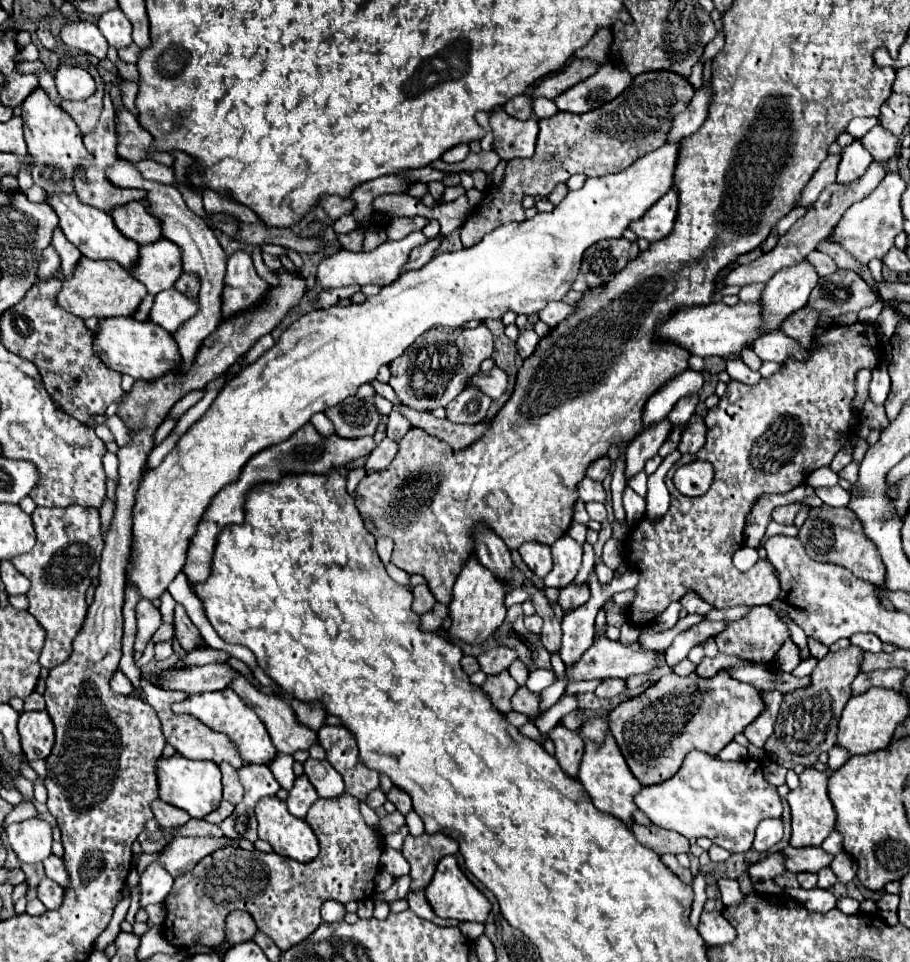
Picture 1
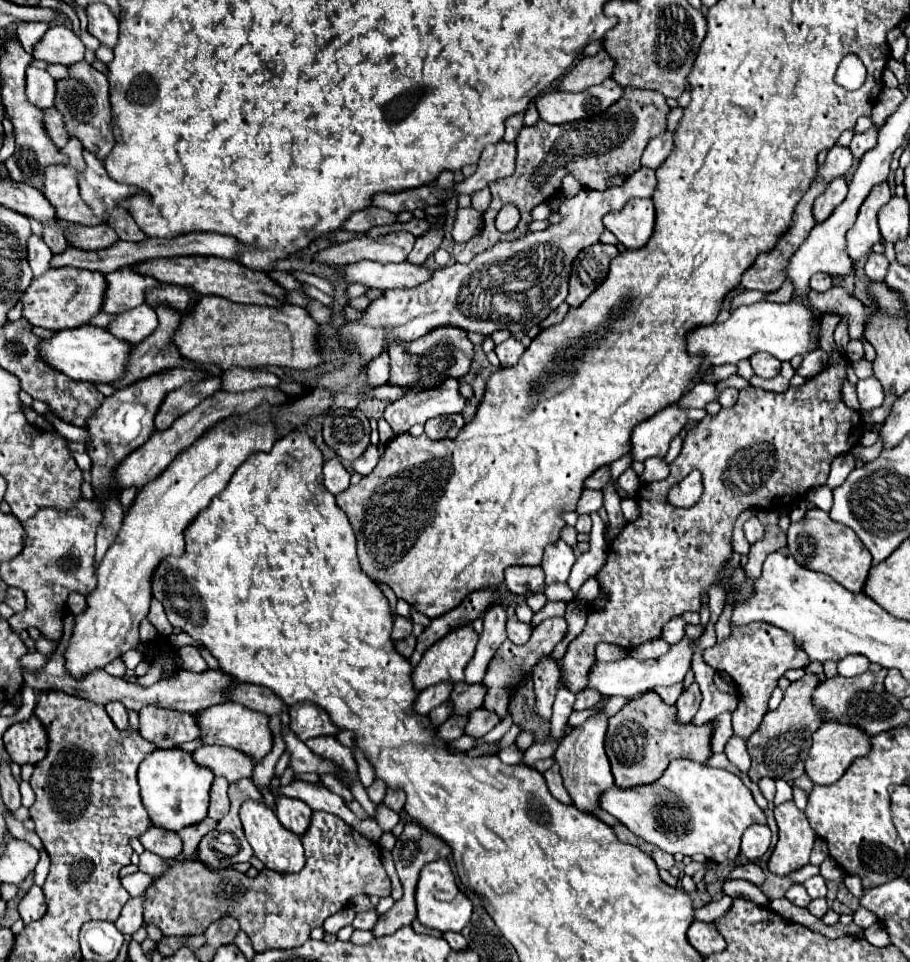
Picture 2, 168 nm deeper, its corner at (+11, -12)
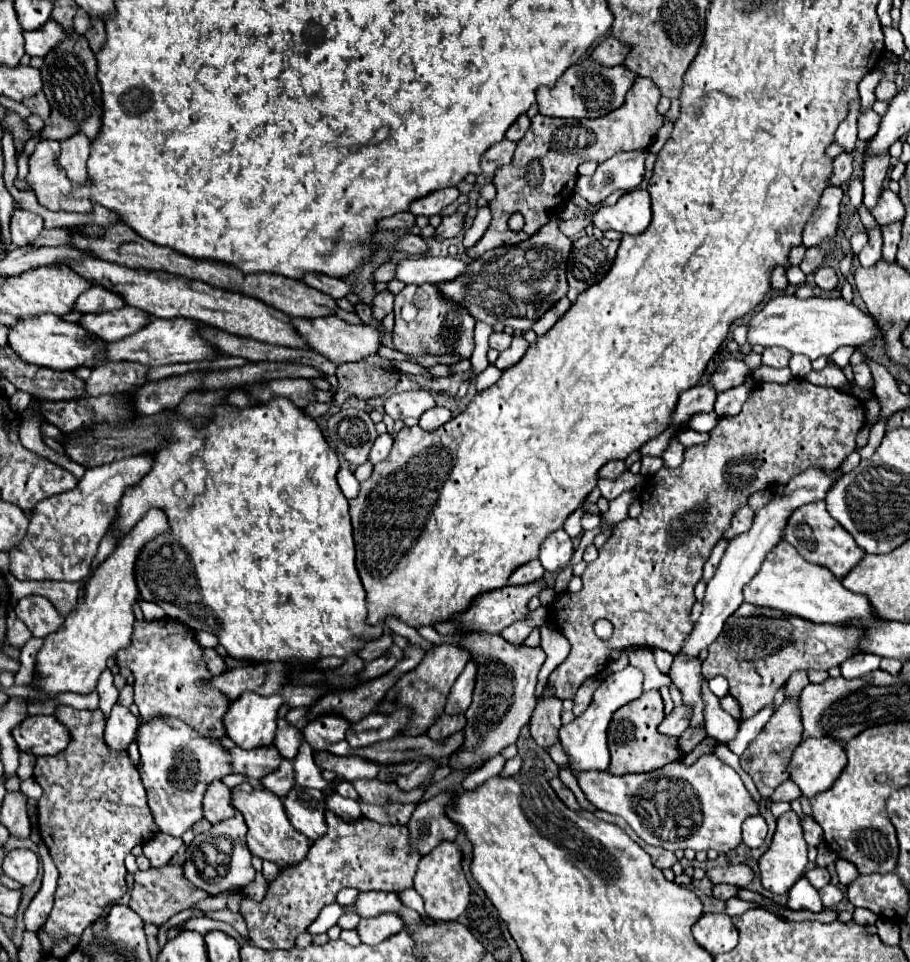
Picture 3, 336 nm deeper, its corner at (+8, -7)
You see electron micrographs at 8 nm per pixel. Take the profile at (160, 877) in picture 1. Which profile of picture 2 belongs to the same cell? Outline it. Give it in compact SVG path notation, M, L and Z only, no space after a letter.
M143 896L129 898L129 902L123 906L121 916L117 918L115 926L123 934L133 934L143 926Z

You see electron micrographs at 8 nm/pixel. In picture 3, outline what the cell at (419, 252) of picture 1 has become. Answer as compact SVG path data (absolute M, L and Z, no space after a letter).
M454 213L454 215L450 215L450 217L444 217L442 223L436 227L434 239L436 239L436 241L452 239L452 237L456 237L456 235L460 233L462 225L464 225L464 215L460 215L460 213Z

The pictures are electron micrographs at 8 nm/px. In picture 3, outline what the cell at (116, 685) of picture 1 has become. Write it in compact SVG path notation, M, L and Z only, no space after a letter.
M116 703L106 723L106 743L112 749L126 749L132 743L138 725L140 725L140 719L134 717L128 711L128 707Z

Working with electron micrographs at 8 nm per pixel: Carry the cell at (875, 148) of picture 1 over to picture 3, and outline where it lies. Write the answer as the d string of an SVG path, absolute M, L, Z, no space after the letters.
M870 109L858 117L858 139L860 143L868 143L874 137L874 131L878 131L878 115Z

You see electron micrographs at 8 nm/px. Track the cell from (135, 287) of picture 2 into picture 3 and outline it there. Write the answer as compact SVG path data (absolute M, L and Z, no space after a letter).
M92 285L90 291L86 291L86 295L78 297L76 311L80 311L80 313L102 313L102 311L120 309L124 305L126 305L126 301L122 299L122 295L118 295L106 287Z

